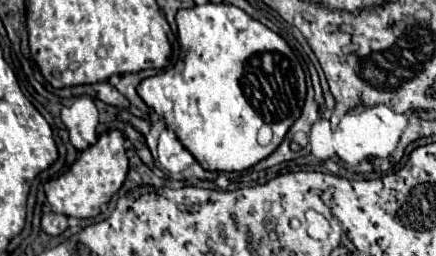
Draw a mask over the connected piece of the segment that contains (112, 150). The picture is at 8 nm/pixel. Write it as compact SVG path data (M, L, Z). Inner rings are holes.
M111 130L109 134L99 136L97 144L89 146L79 154L73 166L55 180L45 183L45 194L53 212L75 216L75 218L93 218L101 212L101 206L107 204L113 194L125 182L129 170L129 159L125 154L125 136L119 130ZM93 188L93 192L89 192Z

